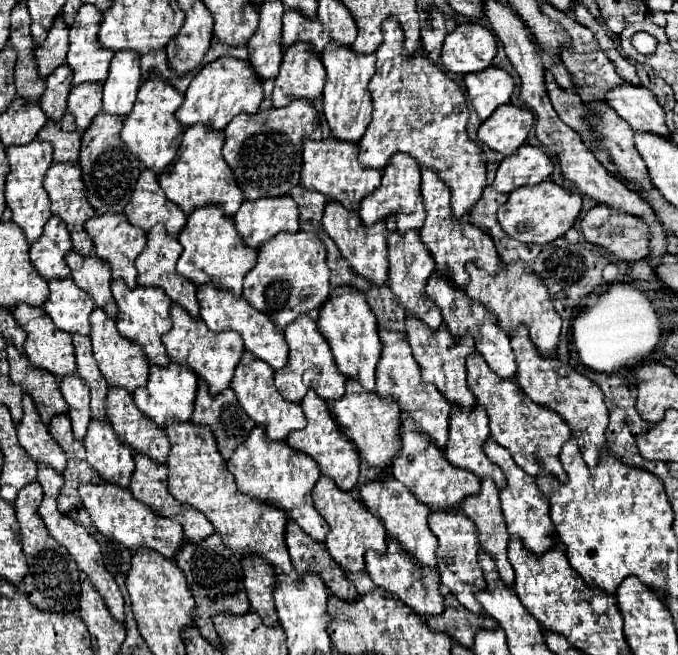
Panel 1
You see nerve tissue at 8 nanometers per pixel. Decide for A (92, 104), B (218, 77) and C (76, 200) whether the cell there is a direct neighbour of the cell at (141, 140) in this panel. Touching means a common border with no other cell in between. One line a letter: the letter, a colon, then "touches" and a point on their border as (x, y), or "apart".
A: apart
B: touches (177, 110)
C: apart

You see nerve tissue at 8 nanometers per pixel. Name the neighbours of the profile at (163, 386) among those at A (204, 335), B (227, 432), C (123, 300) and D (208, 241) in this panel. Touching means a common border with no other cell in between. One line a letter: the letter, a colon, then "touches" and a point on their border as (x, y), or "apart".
A: touches (188, 366)
B: touches (194, 399)
C: touches (160, 365)
D: apart

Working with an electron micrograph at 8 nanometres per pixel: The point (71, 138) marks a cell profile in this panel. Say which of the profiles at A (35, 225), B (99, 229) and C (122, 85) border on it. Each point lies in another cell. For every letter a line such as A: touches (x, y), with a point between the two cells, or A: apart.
A: touches (50, 144)
B: apart
C: apart

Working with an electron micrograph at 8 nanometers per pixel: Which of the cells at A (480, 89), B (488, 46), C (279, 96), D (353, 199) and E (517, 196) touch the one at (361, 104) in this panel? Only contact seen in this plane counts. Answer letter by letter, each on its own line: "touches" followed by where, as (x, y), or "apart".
A: apart
B: apart
C: touches (325, 73)
D: touches (343, 139)
E: apart

